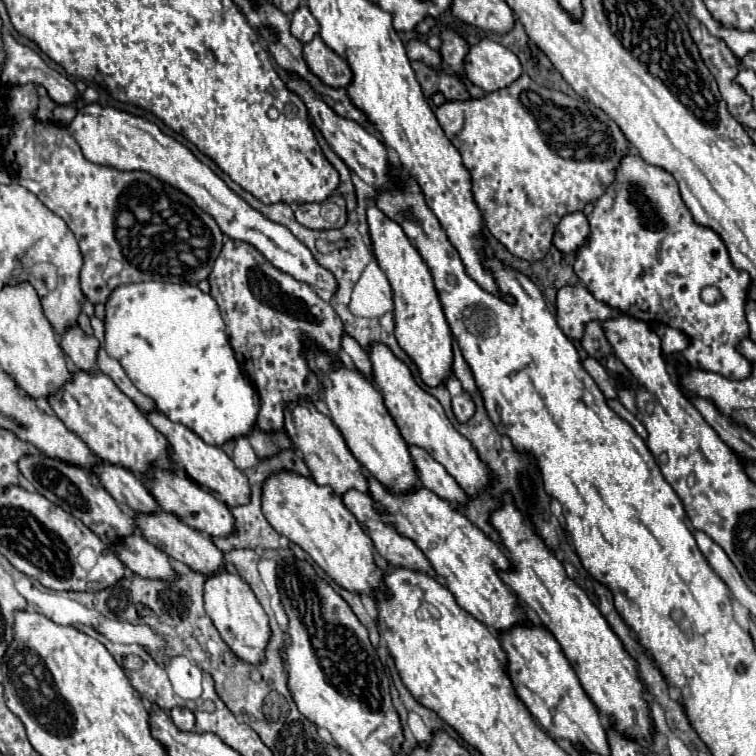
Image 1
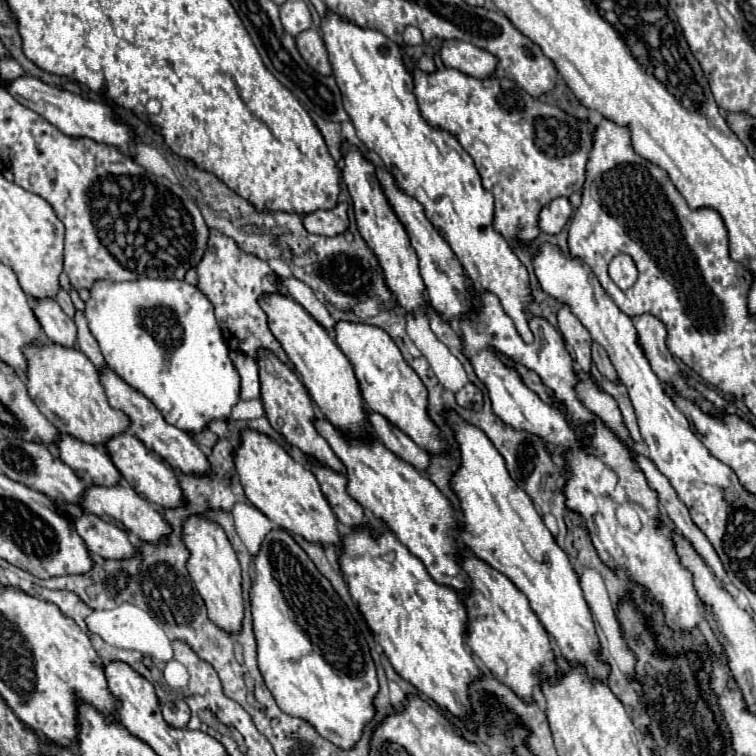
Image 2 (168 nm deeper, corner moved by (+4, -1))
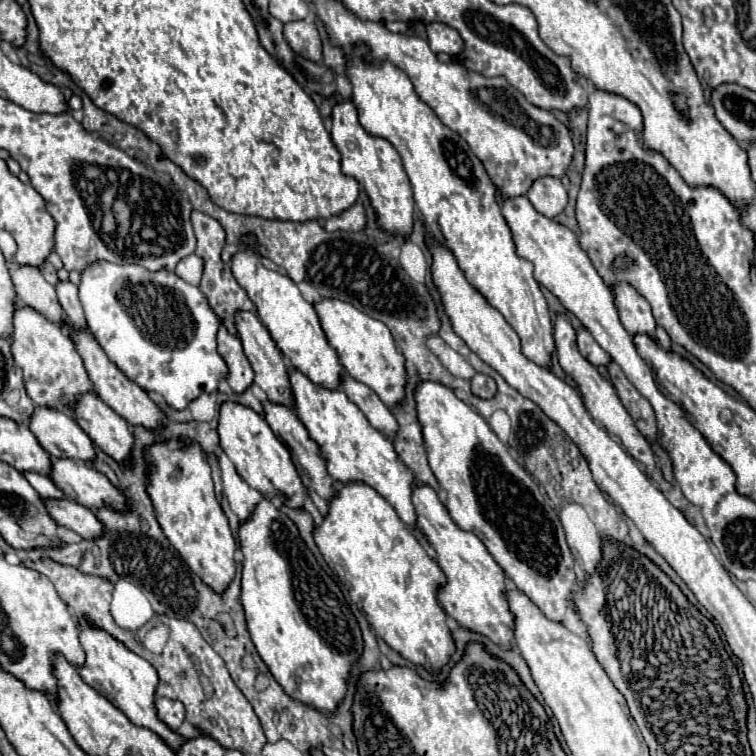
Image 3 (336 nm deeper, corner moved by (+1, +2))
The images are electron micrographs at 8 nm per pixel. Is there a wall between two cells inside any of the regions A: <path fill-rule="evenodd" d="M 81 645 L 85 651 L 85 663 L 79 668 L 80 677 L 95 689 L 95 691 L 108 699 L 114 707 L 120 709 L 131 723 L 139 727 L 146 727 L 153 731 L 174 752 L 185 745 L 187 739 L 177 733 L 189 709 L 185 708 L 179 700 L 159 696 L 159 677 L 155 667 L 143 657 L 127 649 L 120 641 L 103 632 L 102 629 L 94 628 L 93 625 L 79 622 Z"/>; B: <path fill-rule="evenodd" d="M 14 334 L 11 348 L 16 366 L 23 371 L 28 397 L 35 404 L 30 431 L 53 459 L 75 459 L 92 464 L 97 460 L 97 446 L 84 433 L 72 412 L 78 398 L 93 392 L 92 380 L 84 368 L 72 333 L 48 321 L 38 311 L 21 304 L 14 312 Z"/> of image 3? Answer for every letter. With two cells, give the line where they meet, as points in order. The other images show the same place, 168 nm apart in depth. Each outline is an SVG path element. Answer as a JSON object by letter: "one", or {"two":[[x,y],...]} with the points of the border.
{"A":{"two":[[157,694],[154,697],[157,716],[175,731]]},"B":{"two":[[35,406],[65,408],[71,413]]}}

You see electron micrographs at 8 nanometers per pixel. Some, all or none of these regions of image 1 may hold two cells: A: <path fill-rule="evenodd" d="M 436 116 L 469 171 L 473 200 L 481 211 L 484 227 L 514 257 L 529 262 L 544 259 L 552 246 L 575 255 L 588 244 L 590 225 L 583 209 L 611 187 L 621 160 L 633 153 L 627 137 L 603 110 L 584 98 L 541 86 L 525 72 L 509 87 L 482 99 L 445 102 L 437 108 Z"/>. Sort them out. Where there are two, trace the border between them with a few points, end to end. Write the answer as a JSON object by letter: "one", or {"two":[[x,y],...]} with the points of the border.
{"A":{"two":[[582,212],[580,210],[570,212],[559,220],[552,236],[553,245]]}}

